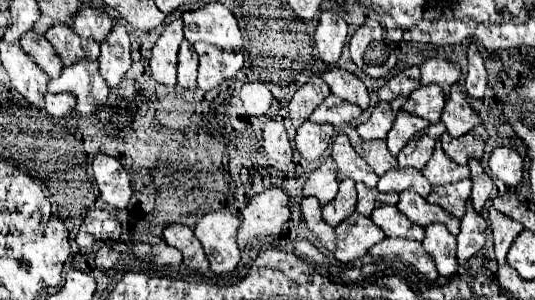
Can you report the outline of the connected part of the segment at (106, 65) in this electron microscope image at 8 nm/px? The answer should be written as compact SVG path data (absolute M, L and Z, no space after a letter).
M115 21L113 31L109 33L109 39L101 43L101 55L99 55L99 71L107 79L109 87L117 87L127 69L131 67L131 53L129 53L129 35L127 29Z

